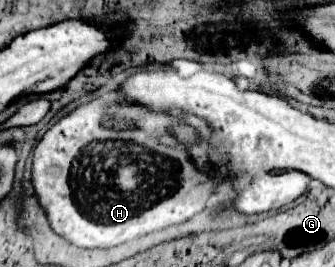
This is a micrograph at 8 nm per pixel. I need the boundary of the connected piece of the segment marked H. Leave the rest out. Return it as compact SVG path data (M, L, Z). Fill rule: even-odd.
M95 99L75 109L69 117L61 119L57 125L53 125L37 145L33 155L33 173L31 173L31 183L35 189L37 203L45 211L51 229L71 245L83 249L115 247L155 231L163 231L171 225L185 223L187 219L205 209L207 197L211 195L213 189L213 183L205 175L199 175L199 171L195 169L193 161L185 151L185 145L191 143L195 135L197 135L195 129L191 125L185 125L177 117L165 113L155 115L153 111L145 111L143 107L135 107L121 101ZM109 113L121 119L133 117L133 121L137 121L141 127L135 131L117 131L117 133L105 131L101 129L101 117ZM167 129L175 131L175 137L181 143L179 147L171 149L157 143L157 137Z

